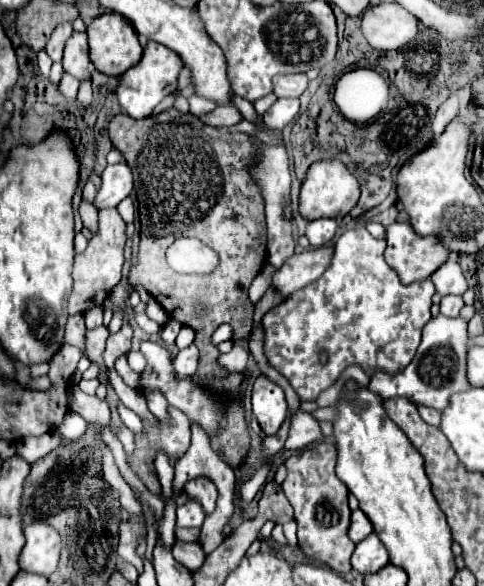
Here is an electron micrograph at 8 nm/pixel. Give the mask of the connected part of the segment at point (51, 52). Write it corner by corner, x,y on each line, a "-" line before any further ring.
63,23
63,25
59,25
59,27
53,31
53,35
51,35
51,39
47,41
47,47
45,47
47,55
51,57
51,61
61,61
61,57
63,57
63,47
65,47
67,39
71,37
71,33
73,33
73,29
71,29
69,23

